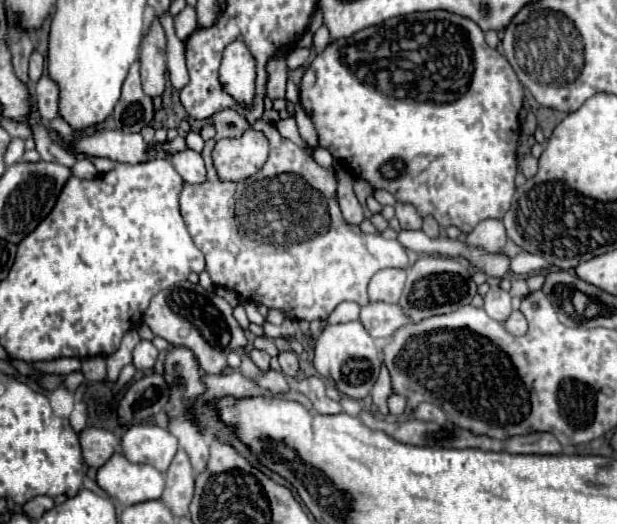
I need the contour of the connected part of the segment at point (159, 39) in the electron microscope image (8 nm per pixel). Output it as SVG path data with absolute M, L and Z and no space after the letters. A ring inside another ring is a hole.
M152 18L140 46L140 76L142 88L148 96L160 96L164 92L166 72L166 38L158 18Z

